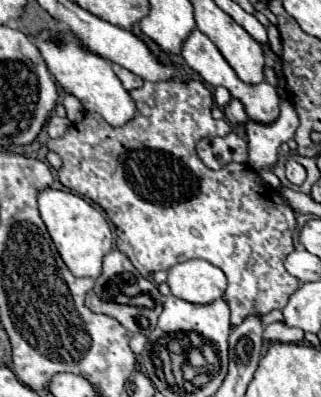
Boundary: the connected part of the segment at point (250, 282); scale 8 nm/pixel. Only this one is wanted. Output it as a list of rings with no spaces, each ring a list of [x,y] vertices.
[[[188,80],[188,82],[144,82],[142,88],[130,90],[130,96],[132,96],[132,99],[135,99],[134,102],[138,107],[138,116],[132,122],[128,122],[128,126],[112,128],[112,126],[108,126],[108,122],[104,122],[104,118],[100,114],[86,112],[80,122],[70,124],[70,128],[66,130],[64,136],[48,140],[48,150],[56,152],[62,158],[62,166],[58,168],[60,182],[68,190],[72,190],[72,192],[76,192],[80,196],[92,198],[108,214],[108,218],[116,226],[116,246],[118,246],[118,250],[124,252],[130,258],[130,262],[136,266],[136,270],[140,274],[150,276],[150,274],[154,274],[158,270],[168,270],[168,268],[172,268],[178,262],[184,262],[184,260],[190,260],[190,258],[202,258],[202,260],[208,260],[214,266],[222,268],[222,272],[228,278],[228,288],[224,292],[224,298],[226,298],[226,302],[230,304],[230,310],[232,310],[232,324],[240,324],[244,320],[244,316],[248,316],[252,312],[268,314],[270,310],[282,310],[288,304],[288,298],[300,288],[298,280],[292,278],[286,272],[286,268],[284,268],[286,256],[294,250],[292,234],[296,230],[296,214],[294,214],[294,210],[288,206],[288,202],[278,192],[274,194],[268,188],[264,188],[264,184],[260,182],[258,174],[248,164],[228,164],[222,170],[210,170],[198,158],[196,146],[198,146],[198,142],[202,138],[206,138],[206,136],[226,136],[230,132],[230,126],[228,126],[226,120],[214,120],[212,114],[210,114],[210,108],[214,104],[214,98],[212,98],[210,90],[202,82],[198,82],[198,80]]]

